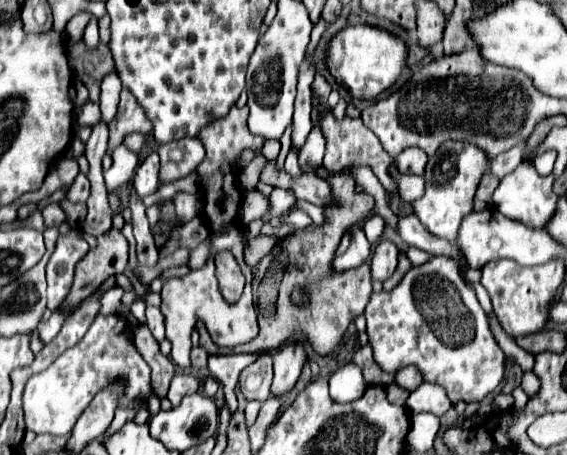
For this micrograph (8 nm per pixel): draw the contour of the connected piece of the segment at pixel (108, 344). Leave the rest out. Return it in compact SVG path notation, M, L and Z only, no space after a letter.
M97 315L91 329L85 333L85 337L73 345L71 349L67 349L63 355L59 355L59 359L55 359L55 363L51 363L51 367L47 367L45 371L33 375L23 391L23 411L25 411L25 425L29 431L37 433L37 435L69 435L73 425L77 423L79 415L87 409L87 405L91 403L91 399L107 389L113 383L123 383L125 385L125 393L119 401L121 409L129 409L137 399L141 401L139 409L149 407L149 395L151 395L151 377L149 377L149 367L145 363L145 359L139 355L139 351L135 351L135 343L133 343L133 331L127 323L127 319L123 315Z

